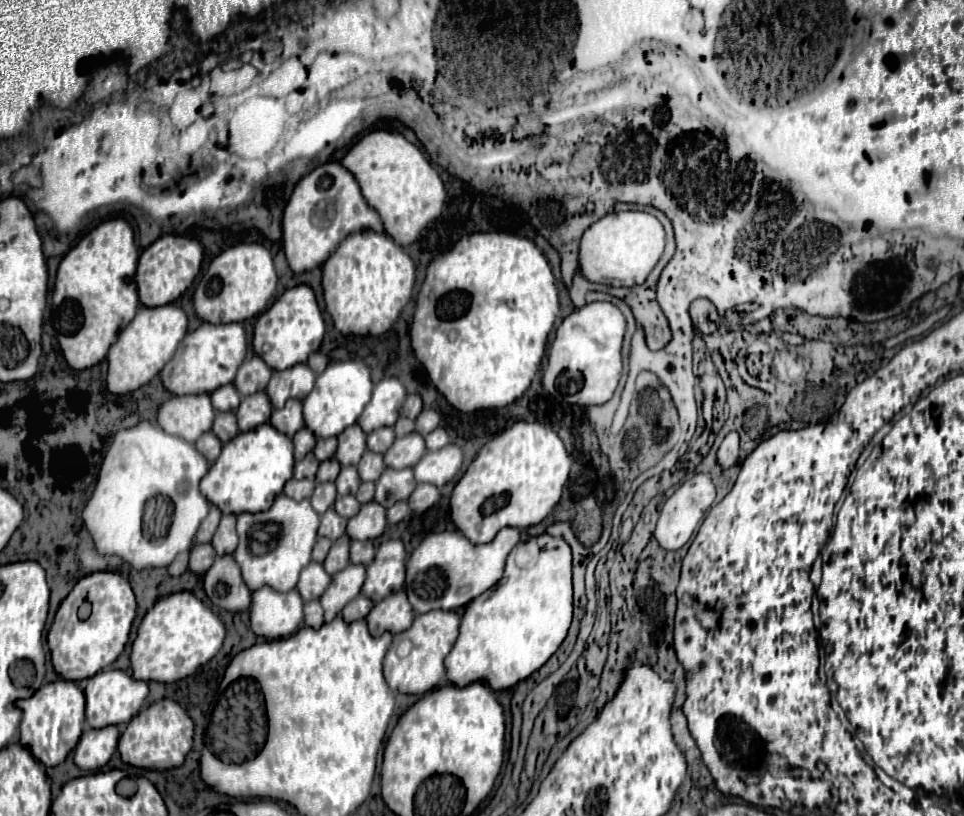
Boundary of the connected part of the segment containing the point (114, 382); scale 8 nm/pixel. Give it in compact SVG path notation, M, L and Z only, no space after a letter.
M163 305L157 309L139 307L135 319L119 333L117 341L111 345L107 353L109 373L107 373L107 389L115 395L123 395L139 389L149 383L163 367L169 363L187 333L187 315L177 305Z

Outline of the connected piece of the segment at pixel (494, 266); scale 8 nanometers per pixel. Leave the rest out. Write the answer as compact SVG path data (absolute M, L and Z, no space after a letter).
M473 233L473 235L461 237L449 253L439 255L431 263L433 265L427 267L427 277L425 277L425 283L423 283L419 297L417 297L417 307L415 307L415 315L413 315L413 323L411 323L411 331L409 331L411 333L411 349L415 351L417 361L425 367L431 383L439 389L439 393L455 409L459 409L463 413L473 413L479 409L499 409L499 407L513 403L529 389L529 385L531 385L531 381L541 365L541 359L545 355L548 335L553 329L555 317L559 313L560 305L557 287L555 287L555 277L551 273L547 257L537 249L537 245L533 241L511 235L511 233Z

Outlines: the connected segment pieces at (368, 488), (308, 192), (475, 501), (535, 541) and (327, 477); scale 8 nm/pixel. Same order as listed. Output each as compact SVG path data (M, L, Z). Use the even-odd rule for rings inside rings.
M361 483L359 491L357 491L357 501L359 503L373 501L373 493L375 493L375 485L373 483Z
M325 163L305 175L283 213L283 251L293 273L303 273L319 267L337 249L341 239L355 231L371 229L383 233L383 225L373 209L365 203L355 177L339 163Z
M519 421L481 447L453 489L453 523L471 543L489 543L505 525L525 529L541 523L559 503L571 459L559 435L541 423Z
M547 533L531 537L525 543L513 547L507 557L505 573L499 583L479 597L475 597L461 619L461 633L445 659L447 679L455 685L469 685L475 681L487 681L493 691L503 691L539 671L549 657L563 643L573 613L573 587L571 587L571 549L563 537L551 537Z
M327 459L319 465L319 471L315 475L315 481L317 483L323 483L323 481L335 481L337 479L337 473L339 473L341 465L337 459Z

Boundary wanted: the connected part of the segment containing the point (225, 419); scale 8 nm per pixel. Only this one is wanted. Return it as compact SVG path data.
M227 411L227 413L219 413L215 415L215 421L213 421L213 433L223 441L231 441L239 429L237 429L237 421L235 421L235 413Z

